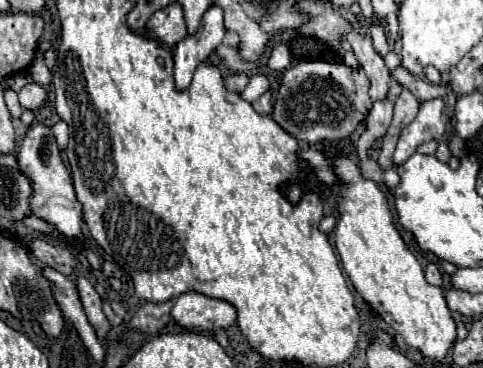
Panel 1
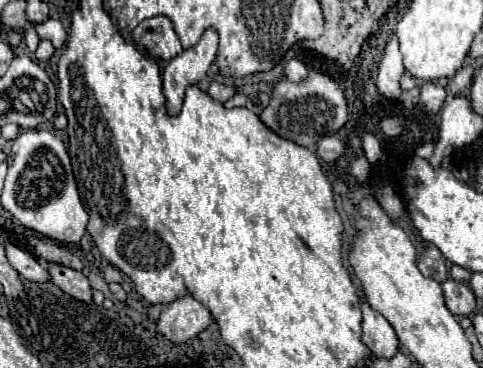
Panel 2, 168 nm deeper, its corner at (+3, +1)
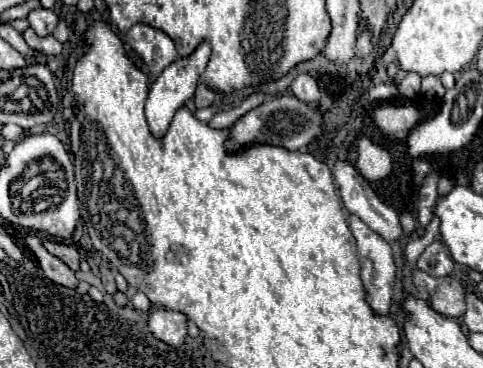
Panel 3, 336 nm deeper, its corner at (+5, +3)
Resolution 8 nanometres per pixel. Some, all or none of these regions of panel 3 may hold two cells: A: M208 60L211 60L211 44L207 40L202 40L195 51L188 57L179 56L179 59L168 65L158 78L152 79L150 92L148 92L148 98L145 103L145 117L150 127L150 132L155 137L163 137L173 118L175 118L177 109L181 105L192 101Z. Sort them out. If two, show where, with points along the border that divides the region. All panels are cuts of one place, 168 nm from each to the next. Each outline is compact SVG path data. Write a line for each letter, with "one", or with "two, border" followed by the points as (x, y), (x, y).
A: one

